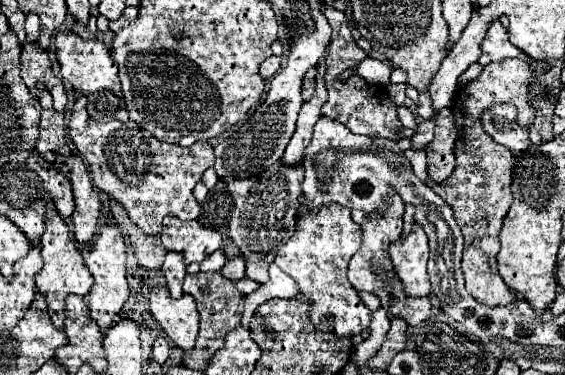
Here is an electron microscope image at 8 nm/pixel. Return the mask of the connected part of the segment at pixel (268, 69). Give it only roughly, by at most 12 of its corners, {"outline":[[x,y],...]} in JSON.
{"outline":[[271,55],[259,67],[263,79],[271,79],[283,65],[283,56]]}

